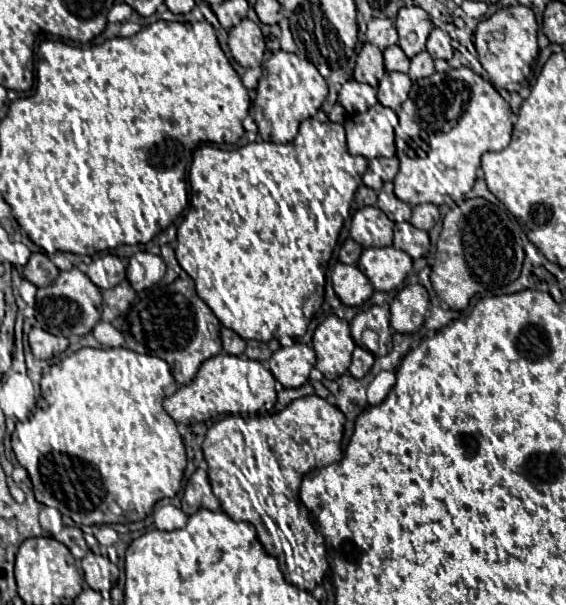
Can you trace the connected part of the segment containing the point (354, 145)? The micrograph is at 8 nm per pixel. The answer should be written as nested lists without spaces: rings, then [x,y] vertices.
[[[380,103],[366,113],[348,115],[344,129],[350,155],[362,155],[368,161],[374,157],[394,157],[394,129]]]

